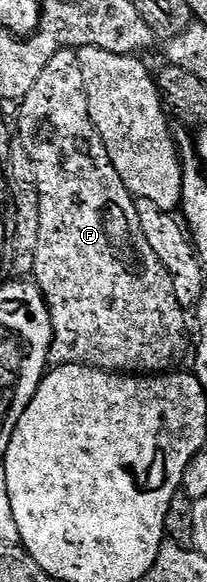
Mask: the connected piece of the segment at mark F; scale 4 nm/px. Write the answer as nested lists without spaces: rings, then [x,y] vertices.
[[[62,50],[57,52],[57,56],[53,56],[53,60],[49,60],[49,64],[45,64],[45,72],[41,72],[41,76],[37,76],[37,84],[33,84],[30,92],[21,99],[19,110],[19,134],[17,140],[25,148],[25,152],[29,152],[29,160],[33,160],[33,168],[37,172],[37,192],[39,193],[39,207],[41,208],[41,228],[37,232],[37,256],[35,257],[35,272],[33,281],[42,292],[43,298],[47,301],[47,311],[51,313],[51,327],[53,328],[53,336],[51,337],[51,353],[49,362],[52,367],[57,366],[92,366],[95,370],[105,370],[116,374],[125,374],[128,376],[158,376],[164,372],[171,372],[176,369],[175,366],[183,357],[188,357],[189,346],[187,350],[187,318],[185,309],[177,302],[176,293],[173,290],[173,278],[169,274],[169,270],[165,268],[165,264],[157,258],[157,254],[153,252],[152,245],[145,238],[144,229],[141,228],[141,218],[137,214],[135,207],[136,198],[131,195],[129,188],[125,188],[125,184],[121,180],[121,176],[117,176],[117,168],[113,168],[113,160],[109,160],[109,152],[105,148],[105,144],[101,140],[101,136],[97,132],[97,128],[93,124],[93,120],[89,116],[89,100],[85,96],[85,76],[81,76],[81,60],[75,50]]]

